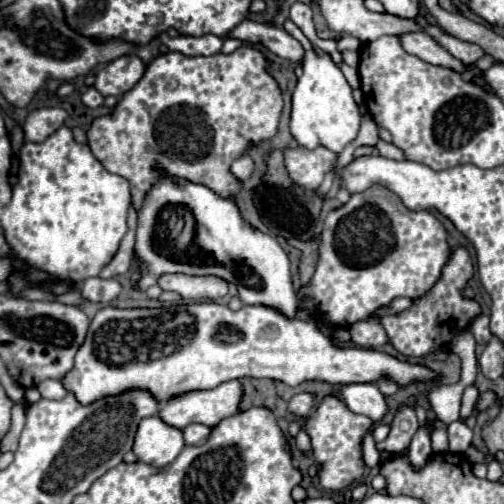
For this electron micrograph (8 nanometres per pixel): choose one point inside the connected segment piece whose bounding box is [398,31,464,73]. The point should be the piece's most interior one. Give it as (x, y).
(417, 43)

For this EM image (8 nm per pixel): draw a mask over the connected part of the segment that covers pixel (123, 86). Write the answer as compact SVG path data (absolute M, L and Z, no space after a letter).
M138 55L116 57L114 61L110 61L104 69L100 69L96 73L94 87L104 97L106 95L122 97L140 81L140 77L144 75L144 69L146 69L146 65L142 63L142 59Z

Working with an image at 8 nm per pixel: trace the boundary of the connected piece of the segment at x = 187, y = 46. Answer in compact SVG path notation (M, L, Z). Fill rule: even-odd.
M160 33L160 41L170 51L178 51L178 53L184 53L184 55L214 55L214 53L220 53L220 47L222 47L222 39L216 37L216 35L170 37L166 33Z

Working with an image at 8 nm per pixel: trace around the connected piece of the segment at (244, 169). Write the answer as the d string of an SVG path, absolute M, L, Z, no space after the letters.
M242 155L240 159L236 159L236 161L230 165L230 171L232 171L232 175L234 175L236 179L246 181L246 179L252 175L252 171L254 171L254 161L252 161L248 155Z

